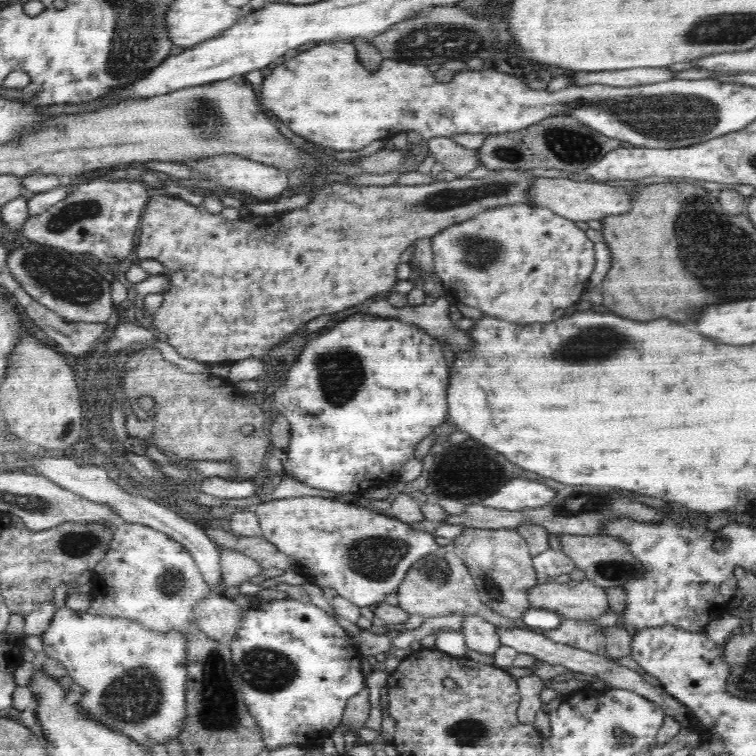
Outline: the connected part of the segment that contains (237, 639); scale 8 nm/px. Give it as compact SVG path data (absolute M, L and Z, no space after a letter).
M286 597L280 601L266 601L264 604L254 602L252 608L247 613L243 614L241 621L238 625L237 633L229 644L231 649L231 659L235 670L233 671L233 678L236 685L243 693L243 698L248 707L248 713L256 719L258 725L260 725L260 733L262 733L262 739L266 743L268 751L278 748L278 746L288 746L288 744L304 744L308 738L326 738L333 730L341 725L343 719L343 712L350 698L353 698L356 694L362 692L365 687L365 674L361 669L361 651L359 646L354 645L354 641L350 637L349 633L344 630L343 627L338 625L336 617L332 617L326 613L322 608L313 605L312 603L306 604L294 600L294 598Z

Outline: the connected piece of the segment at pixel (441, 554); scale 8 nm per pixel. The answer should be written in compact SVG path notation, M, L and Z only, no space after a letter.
M442 547L413 565L406 572L396 594L398 606L402 607L408 614L423 616L424 621L433 616L457 613L463 616L481 616L489 623L495 624L496 627L528 628L524 626L524 621L517 620L517 618L513 621L483 605L468 567L454 554L451 547Z

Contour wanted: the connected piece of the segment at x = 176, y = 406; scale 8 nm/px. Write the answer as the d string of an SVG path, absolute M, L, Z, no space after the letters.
M152 345L136 348L125 363L125 368L125 404L129 416L136 416L136 422L147 420L148 413L140 407L138 397L148 395L154 399L154 440L164 452L188 461L226 462L232 458L238 464L237 474L232 477L234 480L252 479L265 474L262 462L266 452L272 448L268 436L270 421L265 418L262 408L254 399L244 395L228 378L216 377L212 373L186 373L178 365L166 361L160 350Z

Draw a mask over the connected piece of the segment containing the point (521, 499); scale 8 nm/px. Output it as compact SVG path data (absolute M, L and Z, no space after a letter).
M512 478L498 492L482 499L480 503L488 508L519 511L525 508L543 507L554 499L554 496L556 496L554 490L550 490L540 482Z

